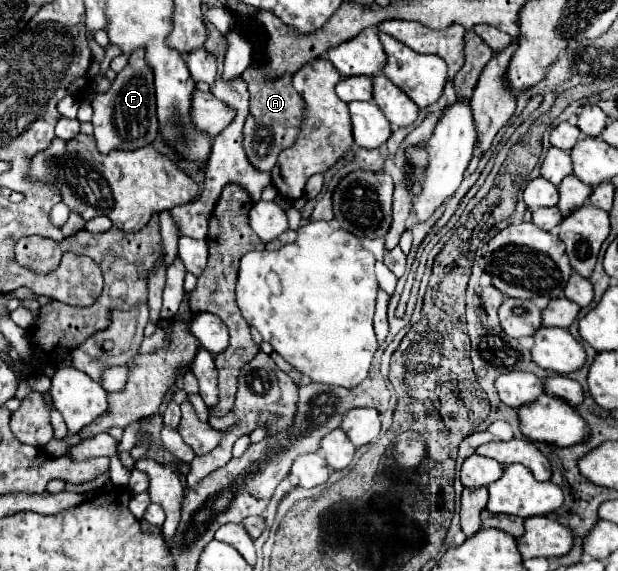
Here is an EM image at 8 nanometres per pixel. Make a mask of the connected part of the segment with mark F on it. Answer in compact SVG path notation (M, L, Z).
M134 51L128 57L128 65L116 75L108 93L92 99L92 125L94 137L100 153L110 153L112 149L138 149L150 145L158 135L158 119L156 119L156 101L154 101L154 83L152 71L144 63L144 51Z

